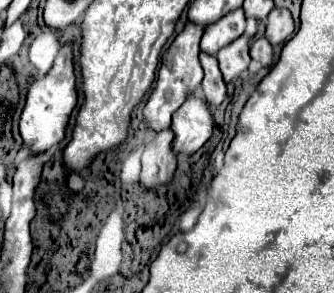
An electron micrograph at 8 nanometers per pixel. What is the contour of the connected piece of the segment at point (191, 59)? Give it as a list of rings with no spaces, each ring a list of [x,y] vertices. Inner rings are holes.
[[[186,23],[186,29],[174,39],[174,43],[162,55],[162,65],[160,65],[160,71],[158,71],[156,87],[154,87],[148,103],[144,105],[144,121],[146,121],[146,125],[152,133],[168,129],[174,111],[178,111],[180,105],[190,95],[198,93],[198,87],[202,83],[202,69],[200,69],[200,61],[198,61],[200,37],[202,37],[202,29],[192,25],[192,23]]]

